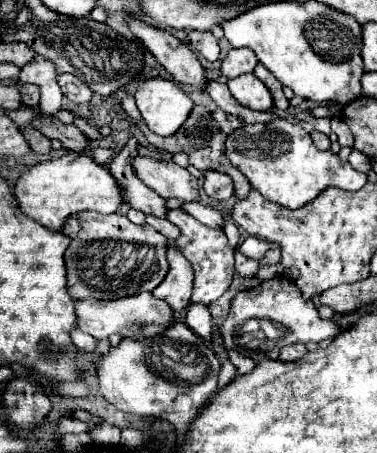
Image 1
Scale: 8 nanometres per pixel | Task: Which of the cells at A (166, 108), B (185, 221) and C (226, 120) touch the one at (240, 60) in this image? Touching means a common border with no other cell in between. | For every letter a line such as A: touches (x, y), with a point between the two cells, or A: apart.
A: apart
B: apart
C: apart

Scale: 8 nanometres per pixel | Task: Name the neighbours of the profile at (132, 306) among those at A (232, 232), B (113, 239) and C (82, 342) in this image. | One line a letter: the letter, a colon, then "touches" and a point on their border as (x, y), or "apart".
A: apart
B: touches (112, 299)
C: touches (89, 334)

